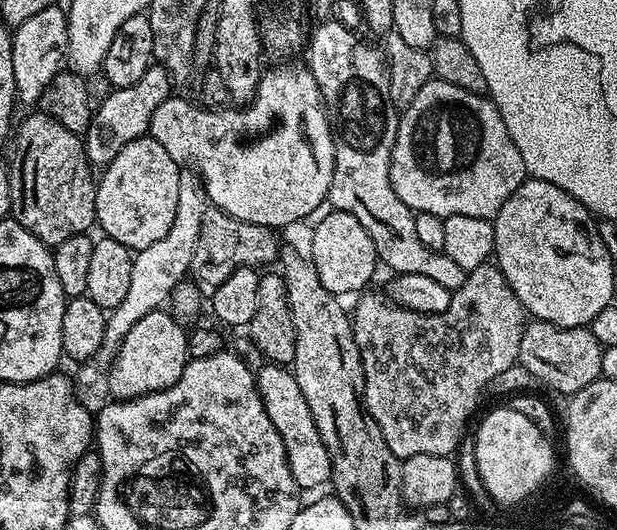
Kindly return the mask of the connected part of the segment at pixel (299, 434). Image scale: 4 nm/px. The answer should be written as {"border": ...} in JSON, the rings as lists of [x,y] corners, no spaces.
{"border":[[[262,364],[256,370],[257,388],[271,423],[283,438],[284,451],[288,457],[288,467],[300,490],[313,489],[332,478],[330,473],[330,455],[323,445],[319,431],[315,428],[314,418],[307,401],[299,393],[299,385],[292,372],[280,364]]]}

